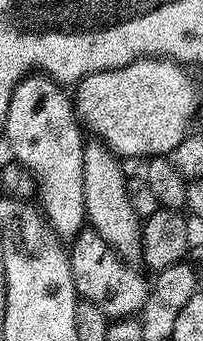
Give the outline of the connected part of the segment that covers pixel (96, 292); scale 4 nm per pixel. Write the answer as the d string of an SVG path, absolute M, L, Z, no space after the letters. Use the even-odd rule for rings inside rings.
M92 230L78 232L72 237L68 254L71 278L75 282L78 297L91 302L91 306L98 308L110 321L136 317L137 311L145 303L150 303L150 281L144 280L136 272L138 269L126 262L97 232Z

